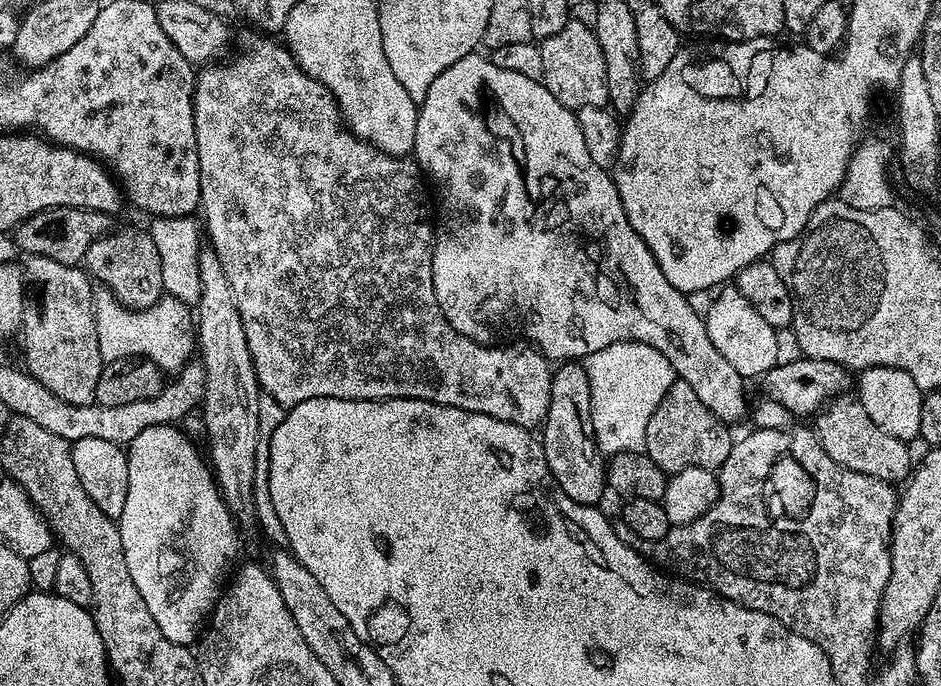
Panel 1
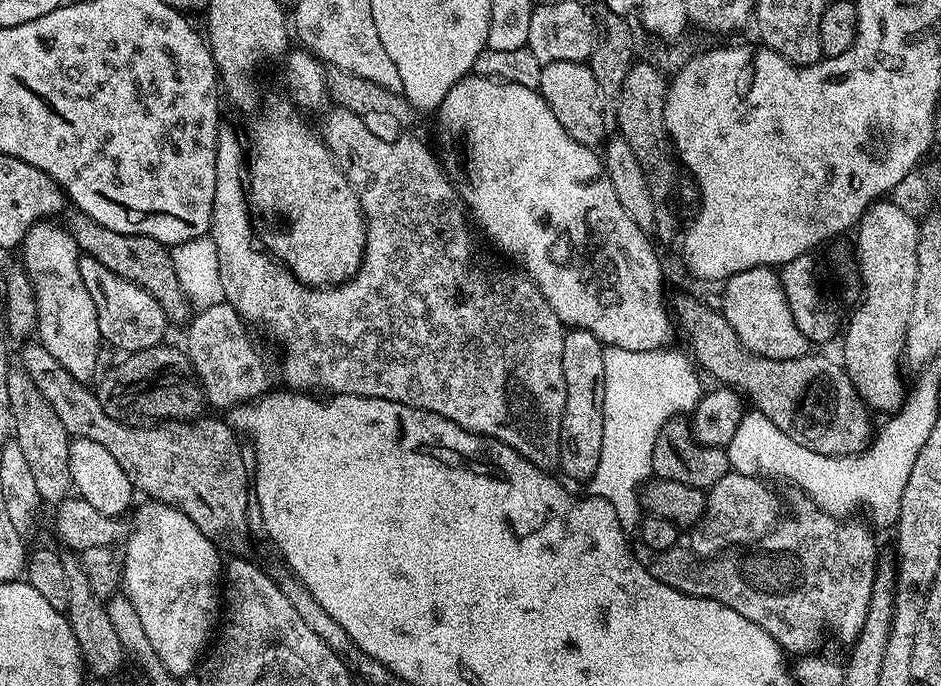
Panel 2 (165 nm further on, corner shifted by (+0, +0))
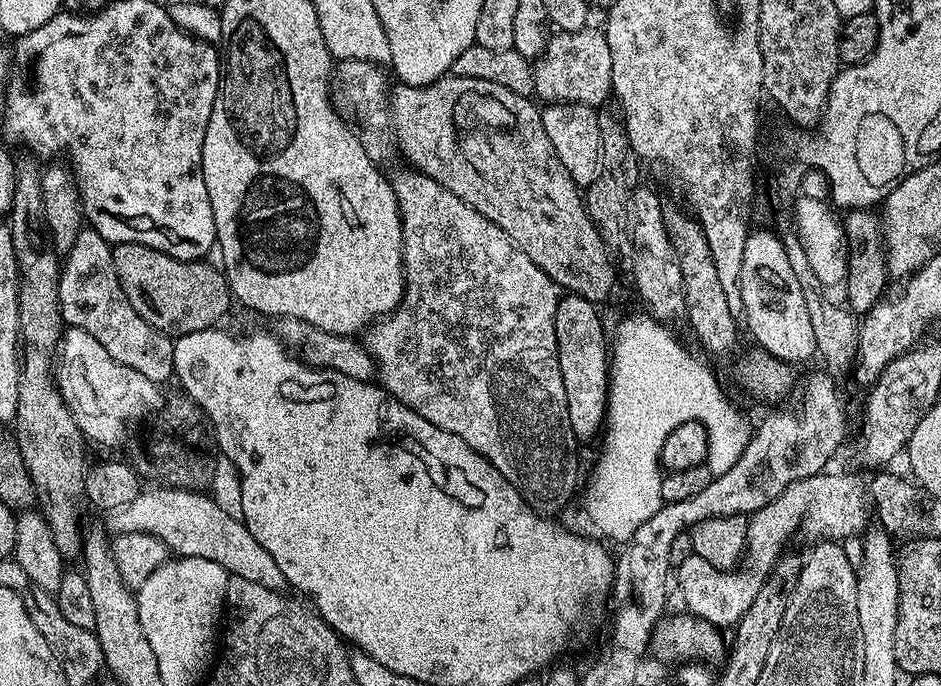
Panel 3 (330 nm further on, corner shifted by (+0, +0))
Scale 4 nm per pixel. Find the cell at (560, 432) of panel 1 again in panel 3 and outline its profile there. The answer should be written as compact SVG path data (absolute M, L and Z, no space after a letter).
M575 294L565 295L556 308L556 345L562 386L566 386L566 410L570 414L570 430L580 442L601 431L608 411L610 340L604 337L604 324L596 308L593 301Z

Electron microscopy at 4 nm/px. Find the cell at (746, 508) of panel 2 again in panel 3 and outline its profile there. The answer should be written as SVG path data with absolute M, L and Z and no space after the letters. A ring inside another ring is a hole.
M802 478L786 490L774 502L762 506L762 510L748 516L748 547L746 563L741 570L725 570L710 566L697 556L686 558L674 572L674 580L680 583L680 596L691 615L705 620L721 630L731 629L750 610L750 602L758 598L758 590L762 590L764 579L781 556L785 555L792 535L800 528L808 542L822 540L847 541L852 538L852 528L865 530L860 526L860 488L852 484L852 480L814 480ZM836 496L844 500L840 508L836 508Z

